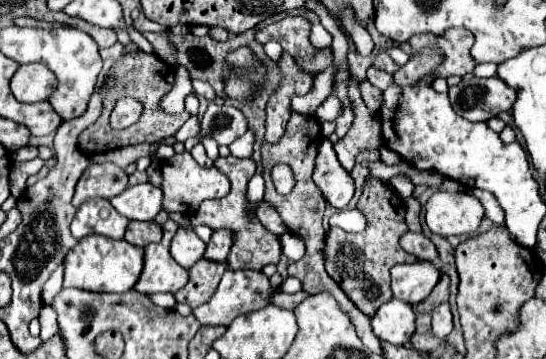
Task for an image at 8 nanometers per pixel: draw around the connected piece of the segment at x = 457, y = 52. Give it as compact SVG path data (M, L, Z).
M447 30L443 36L413 36L409 44L417 52L423 48L439 48L443 52L443 66L437 66L431 82L435 78L449 78L455 74L463 76L475 68L475 62L469 58L469 50L473 46L473 36L469 30Z

